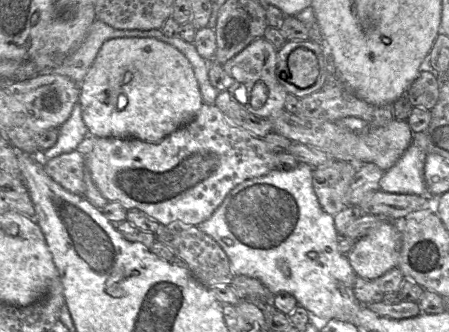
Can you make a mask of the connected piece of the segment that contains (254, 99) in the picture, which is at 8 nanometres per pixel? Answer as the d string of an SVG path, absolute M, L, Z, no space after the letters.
M258 38L222 66L227 74L226 89L232 100L237 101L235 89L240 86L240 83L244 84L247 88L248 99L242 105L239 103L239 106L260 118L271 119L284 110L288 93L276 77L276 58L277 50L274 46L264 38Z

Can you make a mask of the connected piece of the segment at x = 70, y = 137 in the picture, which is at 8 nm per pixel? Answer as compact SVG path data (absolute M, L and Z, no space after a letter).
M77 103L70 117L59 127L59 136L55 145L43 152L39 152L42 161L48 161L56 156L69 153L77 149L84 139L88 129L83 122L81 106Z

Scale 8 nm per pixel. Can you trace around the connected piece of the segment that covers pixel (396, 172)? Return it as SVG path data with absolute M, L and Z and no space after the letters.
M412 143L402 155L402 157L389 170L385 171L379 182L379 189L388 193L395 194L415 194L432 199L424 180L424 165L427 153L425 150L419 152L417 159L413 159Z

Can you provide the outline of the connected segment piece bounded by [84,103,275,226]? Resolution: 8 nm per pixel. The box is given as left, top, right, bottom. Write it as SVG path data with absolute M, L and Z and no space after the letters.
M206 103L192 121L159 142L97 138L92 151L84 159L93 183L104 198L118 202L127 211L139 210L161 226L198 226L215 212L234 187L275 169L275 153L262 138L236 126L217 106Z

